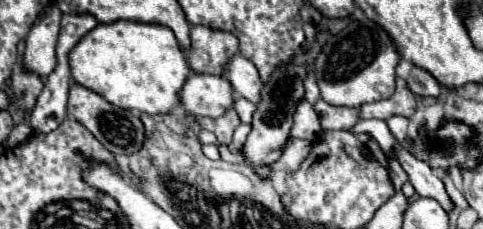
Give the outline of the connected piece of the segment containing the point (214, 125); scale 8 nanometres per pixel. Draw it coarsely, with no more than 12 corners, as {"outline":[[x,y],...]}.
{"outline":[[234,108],[218,118],[198,118],[204,130],[214,132],[220,144],[230,144],[240,124]]}

